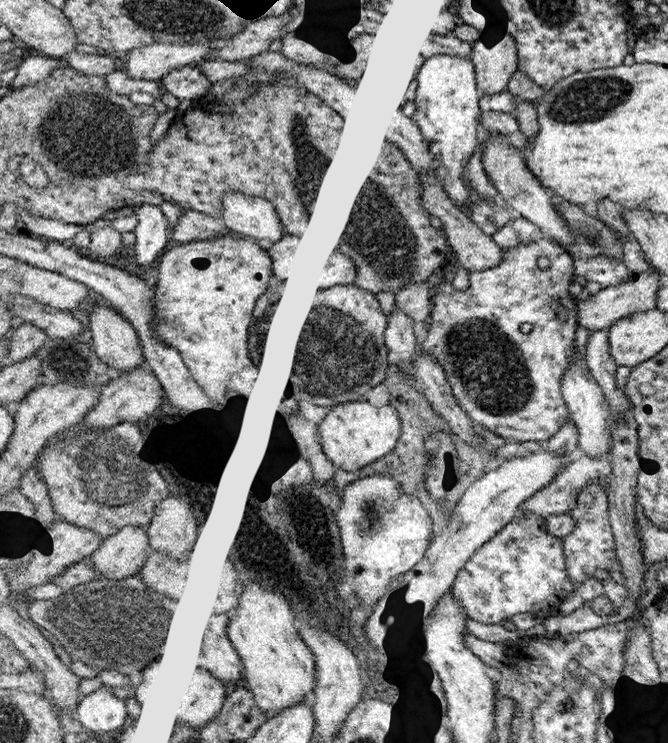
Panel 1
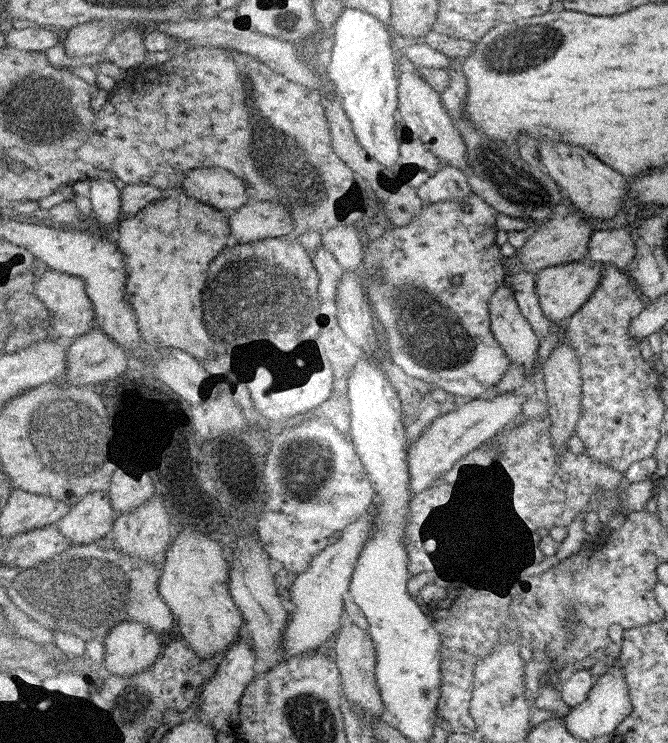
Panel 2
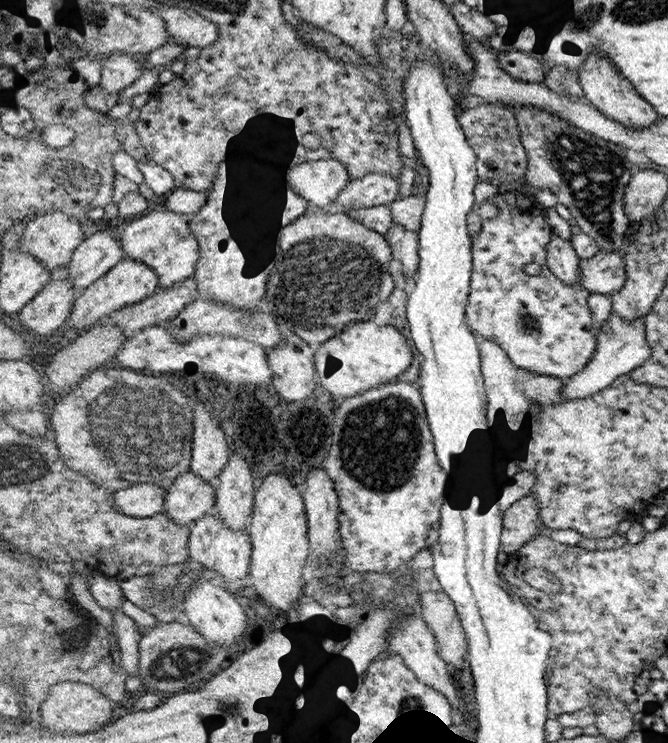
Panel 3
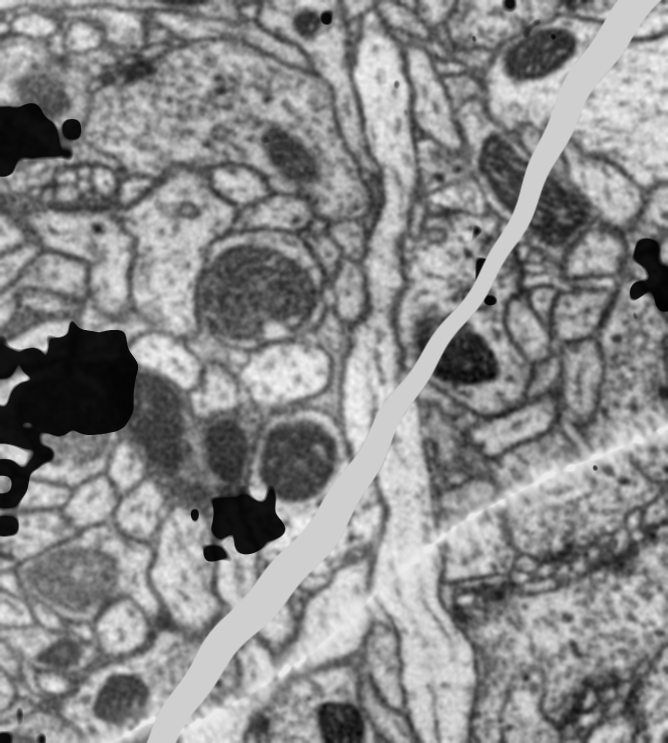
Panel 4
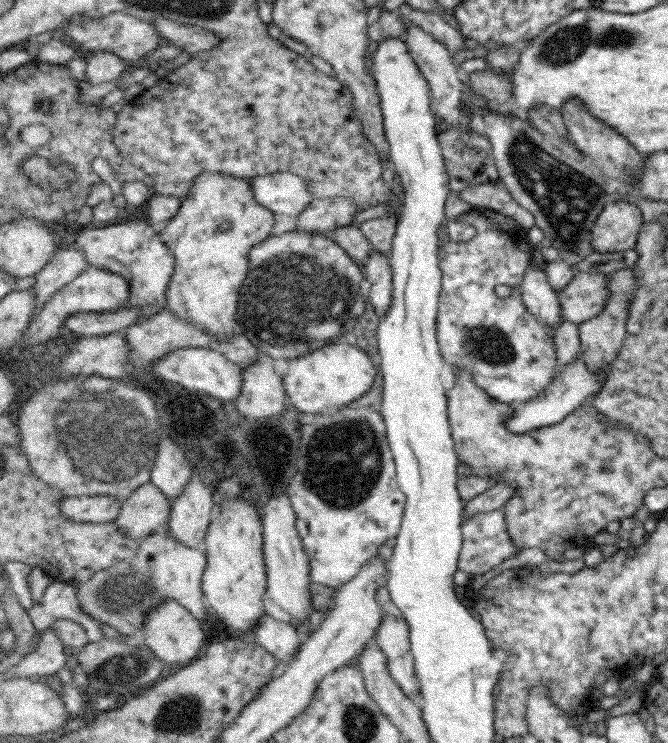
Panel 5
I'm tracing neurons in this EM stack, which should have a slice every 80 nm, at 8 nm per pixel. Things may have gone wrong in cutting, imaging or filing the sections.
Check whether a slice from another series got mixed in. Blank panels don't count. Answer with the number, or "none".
none

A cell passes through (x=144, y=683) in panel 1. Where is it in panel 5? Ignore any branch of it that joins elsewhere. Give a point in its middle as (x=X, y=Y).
(x=176, y=636)

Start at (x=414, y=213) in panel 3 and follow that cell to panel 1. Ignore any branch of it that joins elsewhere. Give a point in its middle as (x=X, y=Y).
(x=416, y=300)

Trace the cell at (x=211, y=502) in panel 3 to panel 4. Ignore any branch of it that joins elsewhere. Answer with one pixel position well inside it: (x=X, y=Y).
(x=94, y=504)

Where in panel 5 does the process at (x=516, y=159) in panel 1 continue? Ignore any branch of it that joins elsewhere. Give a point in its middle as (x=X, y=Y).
(x=434, y=60)

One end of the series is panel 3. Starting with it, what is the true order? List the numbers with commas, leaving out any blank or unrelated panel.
3, 5, 4, 2, 1

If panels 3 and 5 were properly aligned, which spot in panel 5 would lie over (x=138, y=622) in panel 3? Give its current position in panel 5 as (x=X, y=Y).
(x=92, y=625)

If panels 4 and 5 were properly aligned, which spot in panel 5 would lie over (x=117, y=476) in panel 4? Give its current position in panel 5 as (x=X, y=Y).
(x=161, y=491)

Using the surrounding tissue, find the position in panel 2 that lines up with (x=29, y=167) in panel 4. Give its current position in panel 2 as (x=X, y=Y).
(x=28, y=184)

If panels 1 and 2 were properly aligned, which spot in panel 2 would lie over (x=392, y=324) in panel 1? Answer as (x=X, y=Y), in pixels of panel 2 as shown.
(x=320, y=279)

